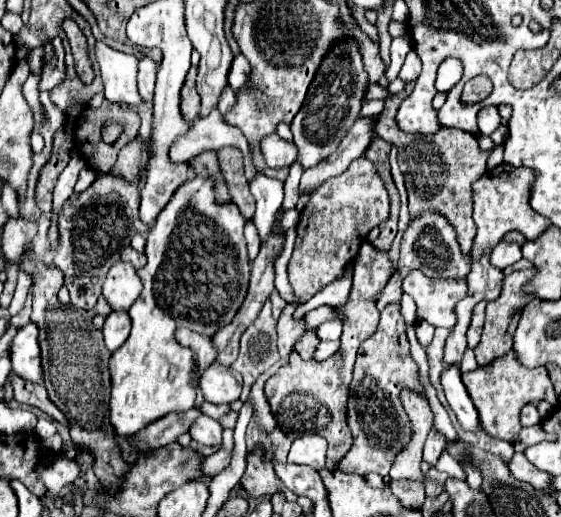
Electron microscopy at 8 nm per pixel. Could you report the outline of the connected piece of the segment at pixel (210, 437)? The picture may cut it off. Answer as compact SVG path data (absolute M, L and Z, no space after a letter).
M198 417L198 421L194 421L194 425L190 427L190 435L198 445L208 445L208 447L216 447L222 443L222 427L216 419L212 417Z

